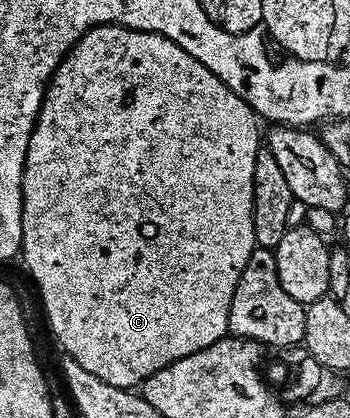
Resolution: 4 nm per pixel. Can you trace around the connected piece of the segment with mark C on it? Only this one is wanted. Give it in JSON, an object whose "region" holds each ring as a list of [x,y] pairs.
{"region":[[[95,26],[61,60],[59,67],[53,72],[53,76],[47,83],[47,90],[43,94],[43,103],[39,109],[39,115],[35,121],[35,127],[29,140],[29,148],[25,156],[25,168],[23,169],[23,215],[21,216],[21,232],[23,233],[23,248],[21,259],[27,265],[27,270],[31,273],[31,278],[35,281],[35,286],[39,289],[39,298],[43,301],[43,310],[47,313],[47,322],[51,325],[51,334],[59,341],[59,346],[64,351],[66,357],[77,360],[85,372],[93,372],[93,376],[105,379],[109,384],[124,388],[135,388],[142,383],[144,378],[153,376],[161,368],[189,356],[193,352],[201,352],[201,348],[209,348],[217,340],[228,337],[229,331],[229,308],[233,300],[235,282],[241,280],[243,265],[249,261],[253,249],[253,239],[251,231],[251,212],[252,212],[252,162],[257,159],[257,154],[261,147],[261,134],[251,130],[251,125],[257,122],[257,115],[237,92],[233,92],[205,64],[201,64],[185,48],[173,44],[165,36],[157,32],[141,32],[140,30],[130,30],[124,26]]]}

